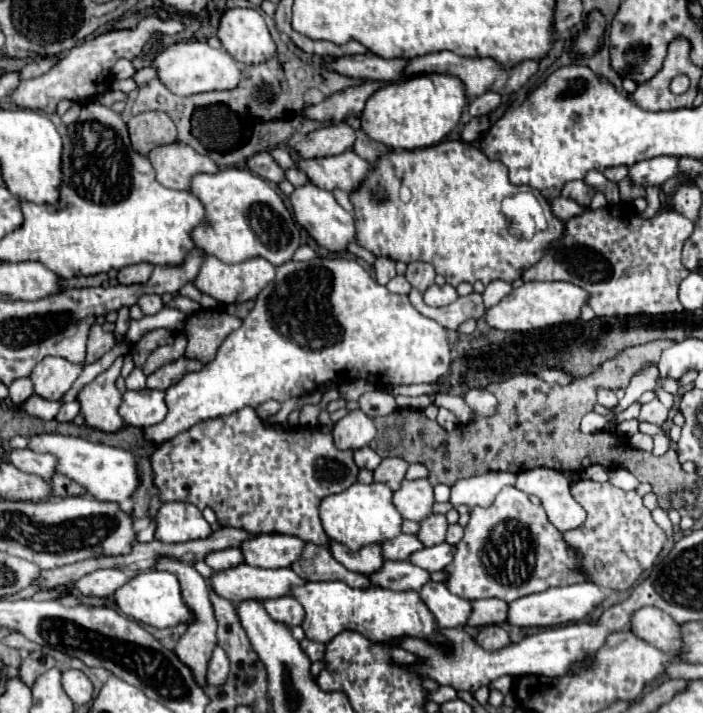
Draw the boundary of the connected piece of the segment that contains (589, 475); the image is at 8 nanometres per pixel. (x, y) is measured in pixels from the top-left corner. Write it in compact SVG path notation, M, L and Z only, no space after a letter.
M590 465L588 469L582 471L580 477L590 479L590 481L608 481L608 471L602 465Z

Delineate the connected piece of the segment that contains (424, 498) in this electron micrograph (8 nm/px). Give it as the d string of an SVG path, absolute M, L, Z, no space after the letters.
M428 479L402 481L400 489L394 491L392 503L404 519L422 521L432 513L432 505L434 505L432 485L428 483Z

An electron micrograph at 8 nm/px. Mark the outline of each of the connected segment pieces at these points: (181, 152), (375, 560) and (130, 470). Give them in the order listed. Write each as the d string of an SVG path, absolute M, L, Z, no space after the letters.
M172 143L172 145L158 145L148 153L148 159L156 171L156 179L160 185L168 189L188 191L190 177L194 173L216 173L216 163L196 153L190 145Z
M330 539L328 541L328 549L330 549L332 557L336 561L340 561L346 569L350 569L354 573L362 573L362 575L372 573L384 561L380 545L364 545L358 551L348 551L342 543L336 543L336 541Z
M42 433L42 435L32 435L28 439L28 449L36 453L50 453L58 459L56 471L78 481L88 489L88 493L98 499L98 501L124 501L128 499L134 489L138 487L138 463L136 457L124 449L118 447L108 447L102 443L90 443L86 439L78 437L66 437L60 433Z

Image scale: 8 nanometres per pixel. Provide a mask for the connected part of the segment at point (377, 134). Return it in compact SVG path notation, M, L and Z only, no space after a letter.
M414 75L378 89L360 117L362 131L386 147L418 149L440 143L460 121L466 109L466 85L454 75Z

